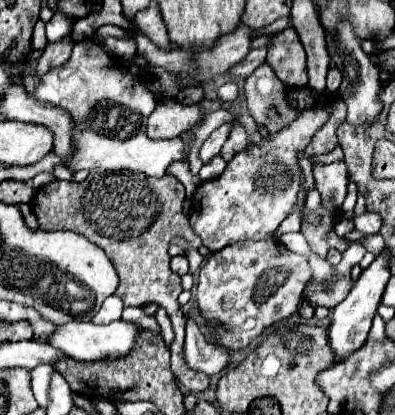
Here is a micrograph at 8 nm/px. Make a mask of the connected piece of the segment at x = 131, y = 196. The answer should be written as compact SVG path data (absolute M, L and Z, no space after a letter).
M92 171L82 183L56 179L40 187L30 205L42 231L78 231L88 241L104 249L120 277L120 285L114 295L118 295L126 307L158 303L166 309L174 327L174 343L170 345L172 371L188 391L202 393L208 389L210 377L188 369L184 363L184 317L178 305L182 285L180 275L170 271L168 253L168 243L174 235L182 235L194 249L202 245L200 237L192 231L188 217L182 213L184 197L184 185L174 175L152 179L134 171Z

